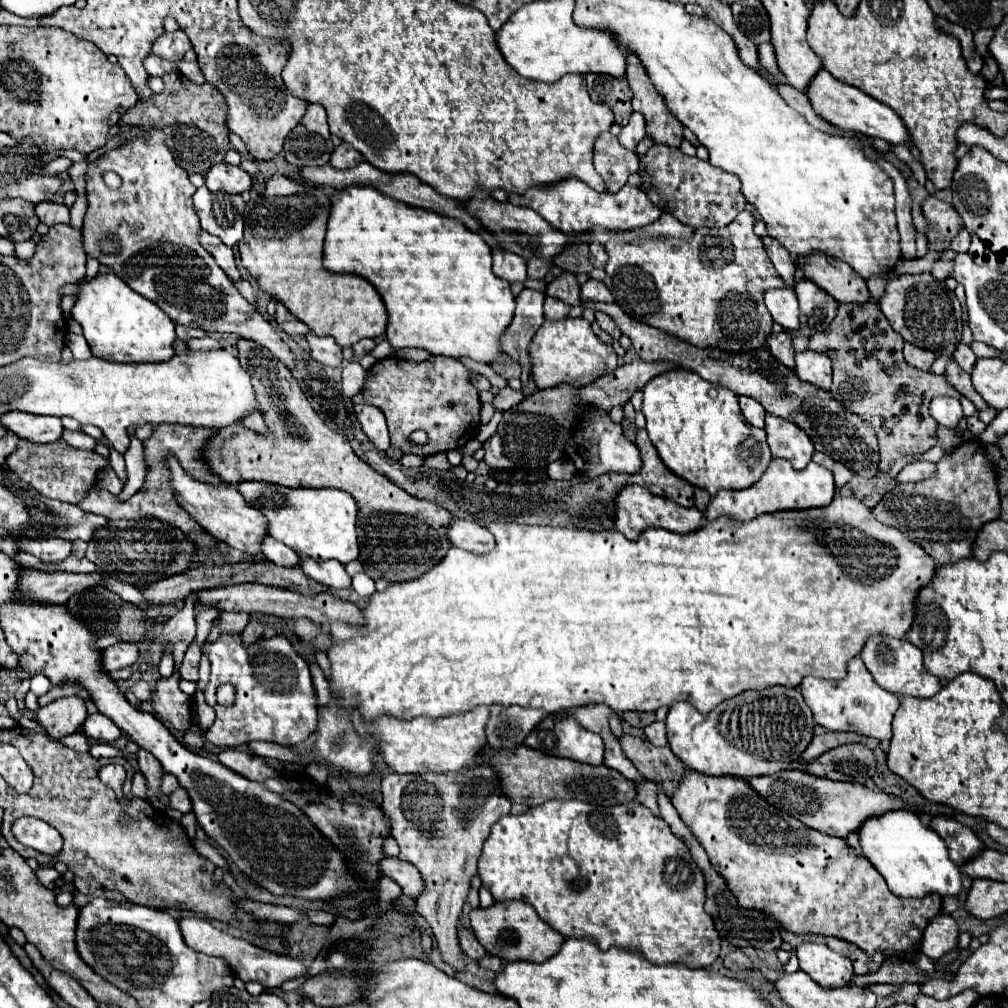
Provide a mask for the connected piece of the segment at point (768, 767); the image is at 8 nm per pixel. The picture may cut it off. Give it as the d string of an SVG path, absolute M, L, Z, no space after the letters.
M772 686L762 692L748 690L738 694L730 700L718 704L710 714L700 714L688 702L676 702L670 706L666 718L666 732L668 732L668 746L670 750L690 768L706 776L736 776L736 778L752 778L764 774L776 774L780 770L790 768L802 752L812 742L814 718L810 708L806 706L798 688L784 688Z

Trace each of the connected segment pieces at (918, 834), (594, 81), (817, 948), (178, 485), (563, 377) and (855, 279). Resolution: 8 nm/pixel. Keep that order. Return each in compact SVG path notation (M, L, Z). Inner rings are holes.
M890 810L890 814L880 814L878 818L866 818L862 828L858 830L862 854L872 862L872 866L882 874L890 892L900 898L922 898L926 894L940 894L944 896L958 896L962 888L962 874L960 868L950 860L944 840L930 828L926 828L920 818L910 810Z
M586 74L584 76L590 98L598 104L606 104L618 116L618 124L624 126L632 114L632 90L626 78L614 78L608 74Z
M804 942L798 946L796 956L800 960L800 968L820 986L842 988L848 986L854 976L852 962L830 950L826 944Z
M166 460L170 472L172 472L172 488L176 492L178 502L186 508L186 512L206 530L210 532L216 540L226 542L228 546L244 552L244 554L260 554L260 544L262 538L268 534L268 522L266 518L252 506L248 506L242 498L242 494L232 488L232 486L212 486L212 484L202 484L192 480L182 466L174 460Z
M564 318L558 322L544 322L528 346L532 360L532 378L538 390L572 384L582 388L596 378L610 374L618 364L618 356L612 346L600 342L584 318Z
M816 252L816 254L810 254L808 262L802 264L800 268L804 270L808 280L816 282L838 302L844 302L844 304L870 302L866 280L842 260Z

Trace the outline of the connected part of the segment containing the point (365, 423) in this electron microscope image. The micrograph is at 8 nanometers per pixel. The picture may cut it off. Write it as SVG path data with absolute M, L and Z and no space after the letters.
M366 404L354 406L354 412L356 412L360 428L368 436L368 440L374 442L374 446L378 450L386 452L388 446L390 446L390 438L388 438L388 428L386 428L384 414L378 412L374 406L366 406Z

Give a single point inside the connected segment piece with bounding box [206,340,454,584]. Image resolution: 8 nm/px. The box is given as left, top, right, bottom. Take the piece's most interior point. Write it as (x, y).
(408, 536)

